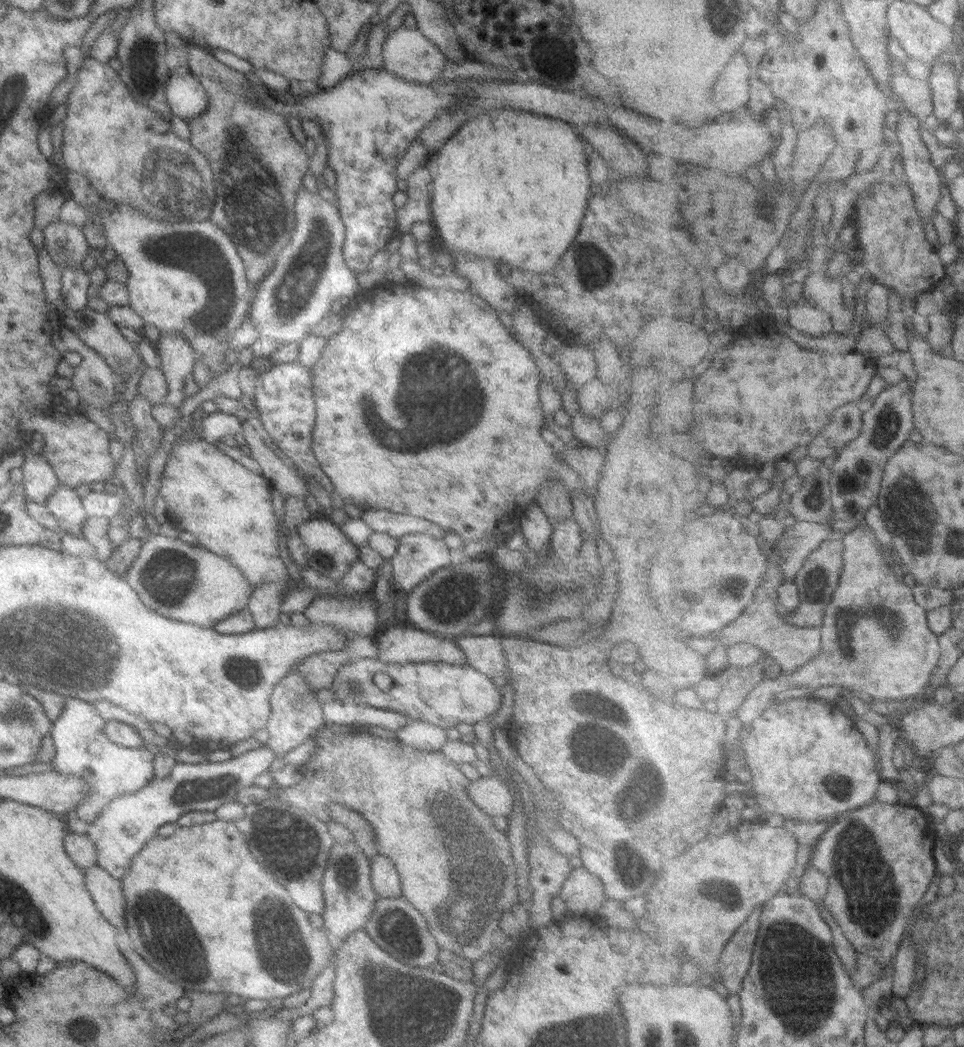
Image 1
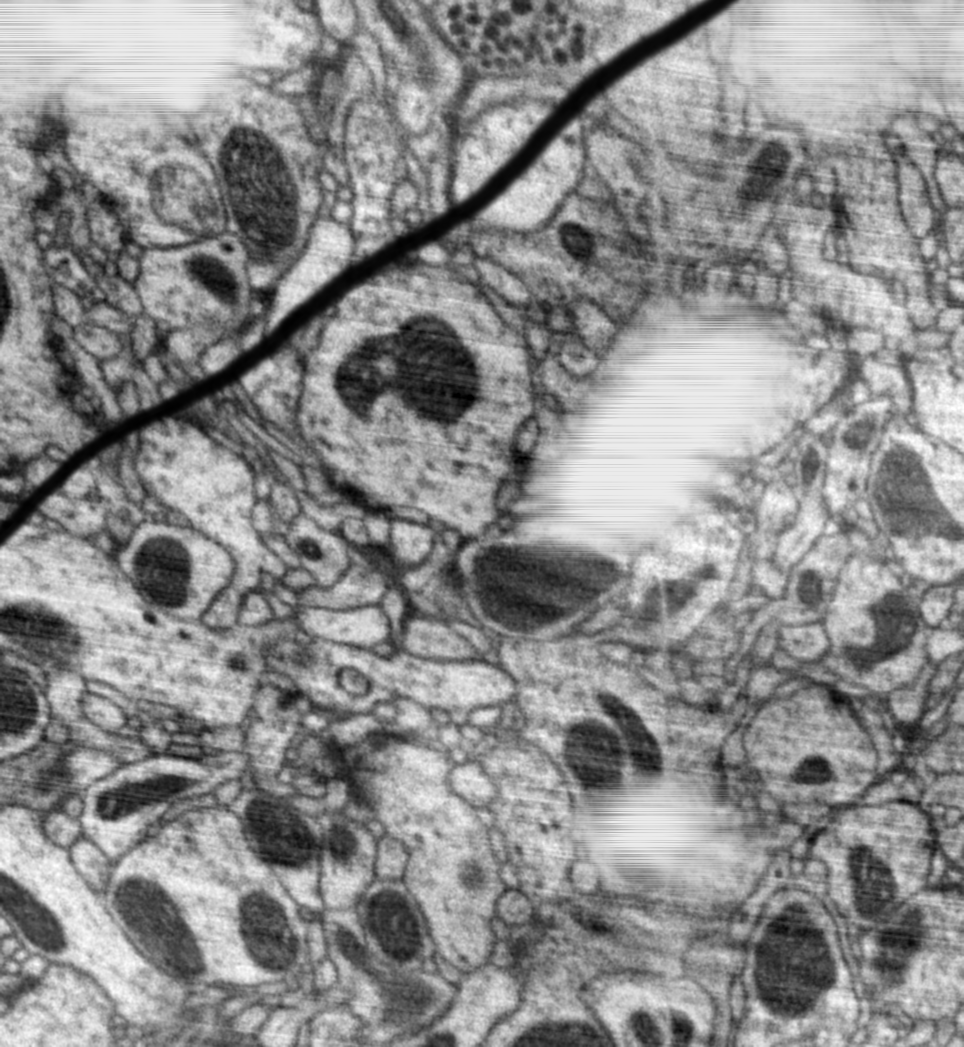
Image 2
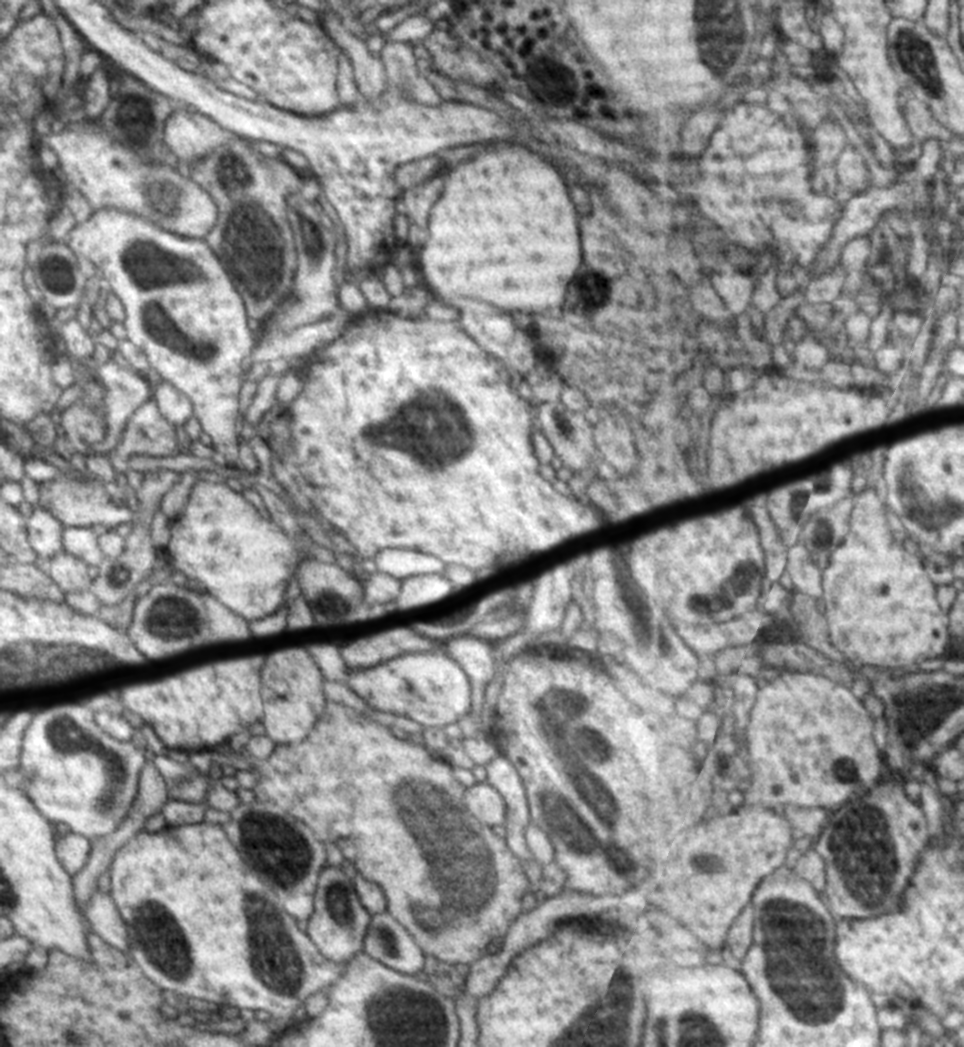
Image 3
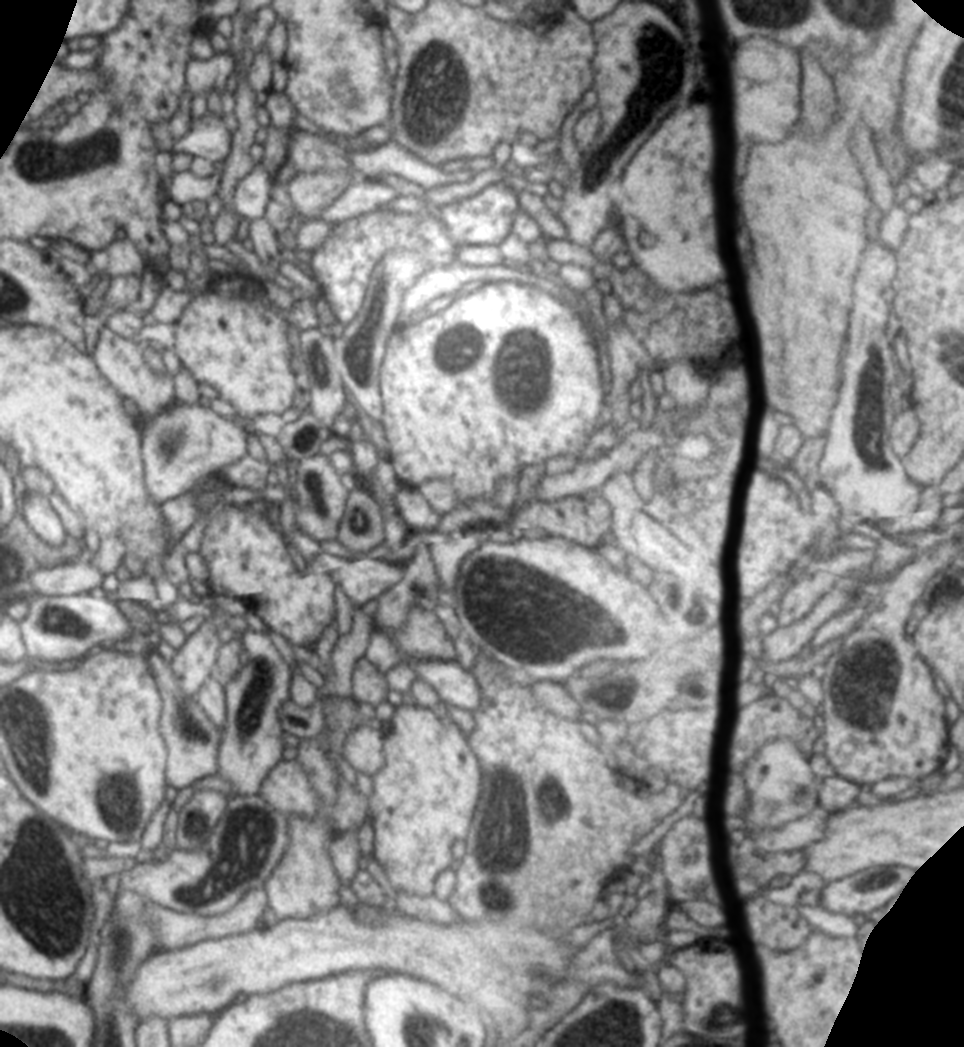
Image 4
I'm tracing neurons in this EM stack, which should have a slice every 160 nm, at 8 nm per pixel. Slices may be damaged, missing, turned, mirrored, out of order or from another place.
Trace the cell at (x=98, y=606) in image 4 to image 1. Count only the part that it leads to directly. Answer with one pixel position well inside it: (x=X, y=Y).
(x=129, y=822)

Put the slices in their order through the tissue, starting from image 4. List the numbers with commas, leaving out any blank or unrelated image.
4, 2, 1, 3

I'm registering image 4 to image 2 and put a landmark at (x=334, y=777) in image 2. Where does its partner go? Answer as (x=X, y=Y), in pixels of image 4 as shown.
(x=256, y=691)

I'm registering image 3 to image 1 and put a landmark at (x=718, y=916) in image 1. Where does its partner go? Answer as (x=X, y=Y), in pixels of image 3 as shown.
(x=722, y=892)

